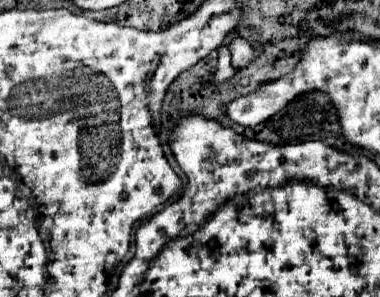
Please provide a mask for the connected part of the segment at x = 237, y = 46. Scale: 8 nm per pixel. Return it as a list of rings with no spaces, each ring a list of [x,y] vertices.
[[[235,38],[229,46],[233,52],[233,68],[237,68],[237,70],[247,66],[249,62],[253,62],[259,56],[259,52],[253,48],[253,44],[243,38]]]

